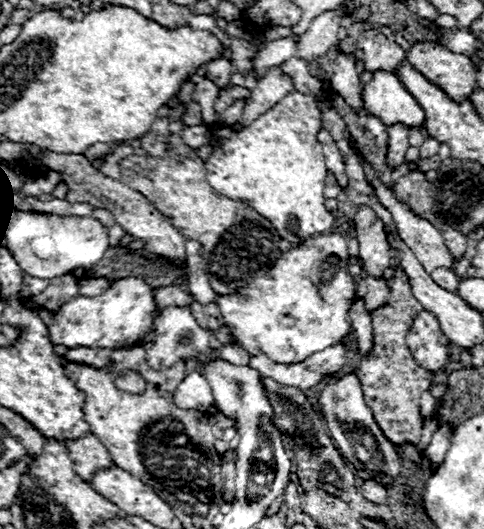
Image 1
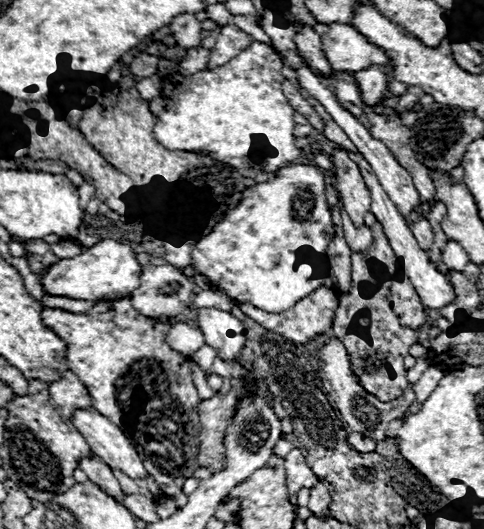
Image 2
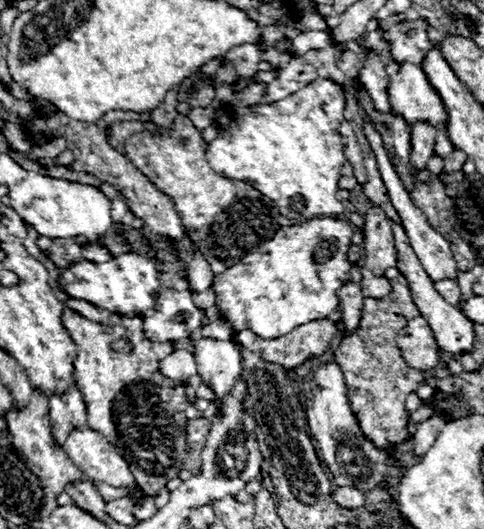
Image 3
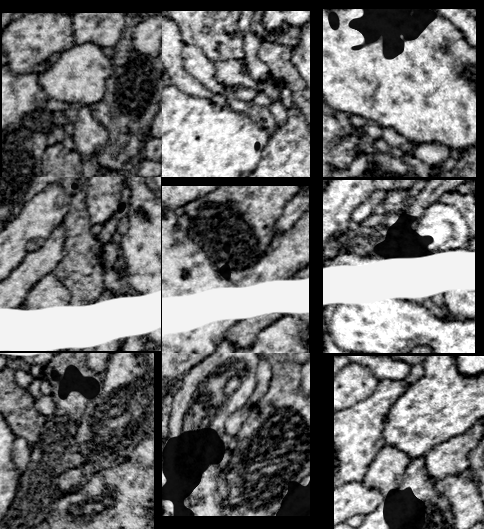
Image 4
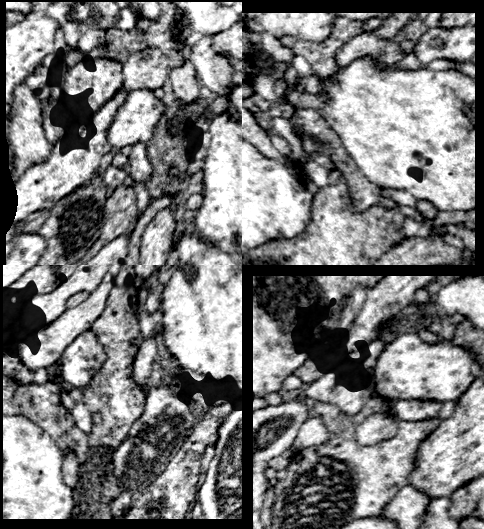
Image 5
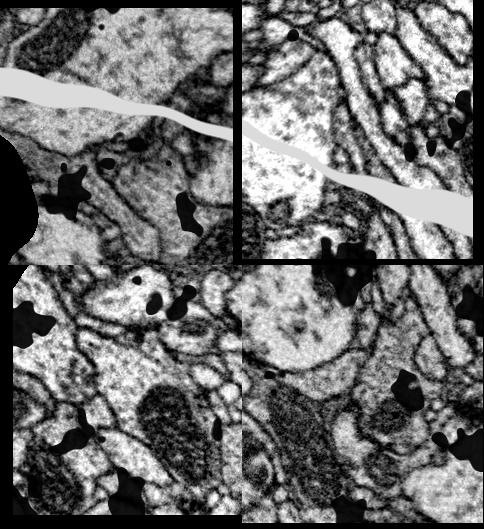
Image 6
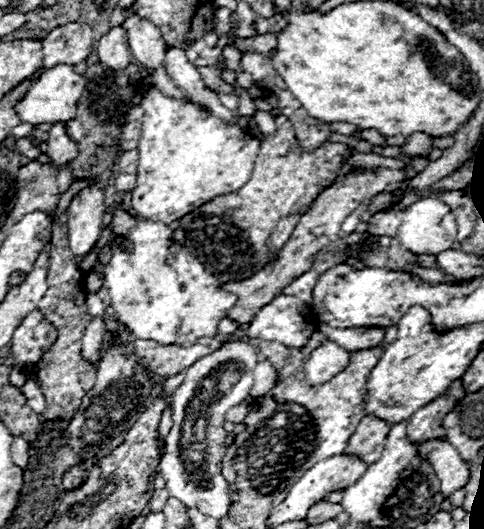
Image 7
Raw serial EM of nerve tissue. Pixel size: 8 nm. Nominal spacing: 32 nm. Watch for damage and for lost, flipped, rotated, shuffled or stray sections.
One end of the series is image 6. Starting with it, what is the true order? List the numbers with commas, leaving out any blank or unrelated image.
6, 2, 3, 1, 5, 7, 4

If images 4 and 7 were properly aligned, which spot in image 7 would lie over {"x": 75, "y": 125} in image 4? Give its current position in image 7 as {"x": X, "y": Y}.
{"x": 47, "y": 144}

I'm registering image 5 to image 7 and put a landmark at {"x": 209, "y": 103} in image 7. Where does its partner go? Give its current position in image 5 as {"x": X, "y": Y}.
{"x": 262, "y": 146}

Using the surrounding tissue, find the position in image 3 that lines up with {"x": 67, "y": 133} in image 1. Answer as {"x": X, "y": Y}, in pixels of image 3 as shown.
{"x": 84, "y": 97}

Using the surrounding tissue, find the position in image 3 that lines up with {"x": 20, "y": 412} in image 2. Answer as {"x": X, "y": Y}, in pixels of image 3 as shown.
{"x": 14, "y": 423}

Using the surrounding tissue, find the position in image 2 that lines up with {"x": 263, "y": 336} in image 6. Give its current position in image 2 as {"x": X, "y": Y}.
{"x": 243, "y": 277}

